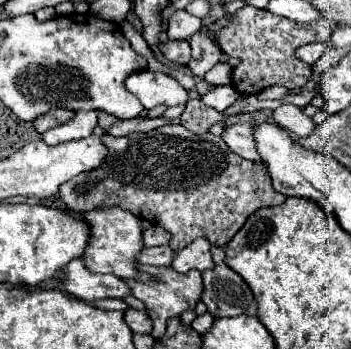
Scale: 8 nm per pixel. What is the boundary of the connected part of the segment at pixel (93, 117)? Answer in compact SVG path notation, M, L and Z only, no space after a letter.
M77 110L74 111L75 118L67 124L61 124L57 128L51 128L43 134L43 140L47 144L59 144L89 136L97 125L97 114L95 111Z

